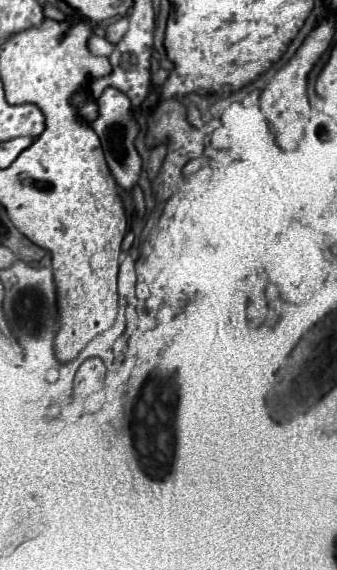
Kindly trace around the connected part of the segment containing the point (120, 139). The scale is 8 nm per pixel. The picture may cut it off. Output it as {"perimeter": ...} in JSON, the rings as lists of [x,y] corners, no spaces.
{"perimeter":[[[107,87],[103,91],[103,95],[97,99],[97,105],[99,105],[99,117],[97,121],[93,121],[91,129],[97,133],[97,137],[101,139],[101,147],[103,147],[103,153],[105,153],[105,159],[107,159],[107,165],[117,181],[117,185],[125,191],[131,191],[133,185],[137,183],[137,177],[141,173],[141,157],[133,145],[137,133],[139,133],[139,125],[133,117],[133,111],[131,111],[131,101],[125,93],[121,93],[119,89],[115,87]]]}

